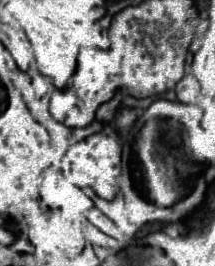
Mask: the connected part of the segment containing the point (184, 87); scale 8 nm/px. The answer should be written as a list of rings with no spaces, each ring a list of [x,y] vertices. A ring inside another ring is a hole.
[[[185,75],[185,77],[177,83],[175,93],[177,93],[177,99],[179,99],[181,103],[195,103],[197,93],[199,93],[199,81],[197,81],[193,75]]]

